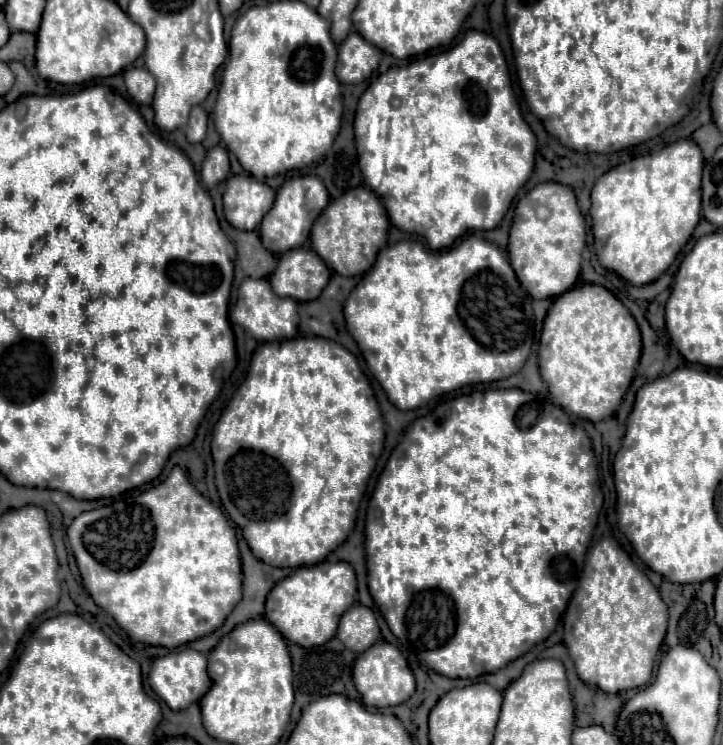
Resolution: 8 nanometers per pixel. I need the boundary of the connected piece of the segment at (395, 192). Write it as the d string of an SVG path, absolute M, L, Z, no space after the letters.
M469 30L469 34L465 34L465 38L457 46L453 46L451 50L429 54L429 58L423 60L423 62L421 60L413 60L407 66L391 66L385 74L381 74L367 88L367 92L361 96L361 100L357 104L353 128L355 128L355 146L357 146L359 168L363 172L365 184L381 198L383 206L387 208L391 224L397 226L403 232L411 232L411 234L423 236L427 240L427 244L431 244L429 246L431 250L447 248L449 244L453 244L455 238L459 238L467 230L473 230L473 228L475 230L493 230L493 228L497 228L499 222L503 220L505 212L509 210L511 200L515 198L519 188L527 182L527 178L533 172L537 140L535 140L535 134L531 132L531 128L523 122L521 112L519 112L519 108L513 102L513 92L511 92L509 82L511 80L509 80L509 74L507 74L505 56L503 56L497 40L491 34Z

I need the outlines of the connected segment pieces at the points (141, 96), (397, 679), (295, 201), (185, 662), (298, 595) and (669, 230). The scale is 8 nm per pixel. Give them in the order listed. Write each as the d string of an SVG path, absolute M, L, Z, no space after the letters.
M129 66L123 70L123 80L125 80L129 96L137 104L151 104L155 94L155 78L149 74L149 70Z
M377 642L369 650L357 656L353 666L353 682L365 706L387 708L405 702L415 692L415 678L407 666L403 654L389 642Z
M295 176L289 178L281 184L281 188L277 190L277 198L273 208L269 210L269 214L265 214L259 234L263 240L263 246L267 250L271 250L273 254L283 254L285 250L303 246L307 242L313 218L317 218L317 214L327 206L329 202L329 194L327 188L323 186L323 182L315 176Z
M181 650L171 652L167 656L161 656L153 662L149 678L147 678L151 690L171 708L171 710L185 710L191 702L197 702L205 690L209 688L209 676L207 676L207 656L197 650Z
M321 562L315 566L305 566L283 578L267 596L265 618L281 630L281 634L303 648L321 646L331 640L337 632L339 618L355 602L357 582L351 564L347 562Z
M679 140L663 150L639 156L605 172L591 190L591 218L595 236L595 254L603 268L609 268L635 286L657 280L675 260L677 252L691 238L701 218L701 148L693 140Z

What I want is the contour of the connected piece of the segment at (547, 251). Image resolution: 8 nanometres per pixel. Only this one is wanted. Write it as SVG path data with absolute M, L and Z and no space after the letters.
M543 182L517 202L513 226L509 230L507 254L521 286L525 286L533 298L555 298L571 290L579 276L583 248L585 220L569 186Z

